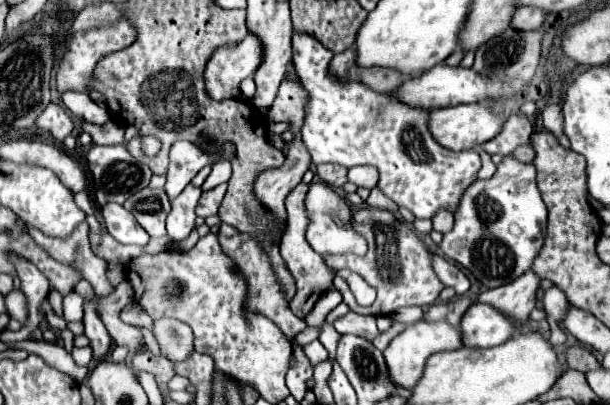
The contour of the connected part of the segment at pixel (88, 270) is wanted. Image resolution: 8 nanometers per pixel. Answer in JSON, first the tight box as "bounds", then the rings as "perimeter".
{"bounds":[27,221,113,295],"perimeter":[[[87,221],[79,223],[77,231],[73,231],[69,239],[51,239],[49,235],[45,235],[43,231],[37,231],[35,227],[29,227],[27,231],[37,241],[37,245],[49,251],[57,261],[73,263],[83,273],[83,277],[93,285],[97,295],[107,295],[113,291],[105,275],[107,263],[91,251],[89,237],[87,237],[87,231],[89,231]]]}

